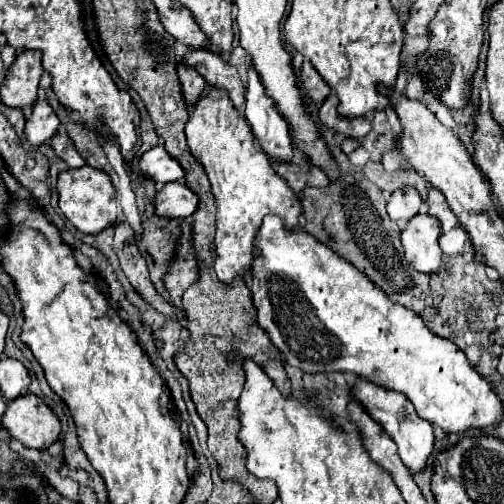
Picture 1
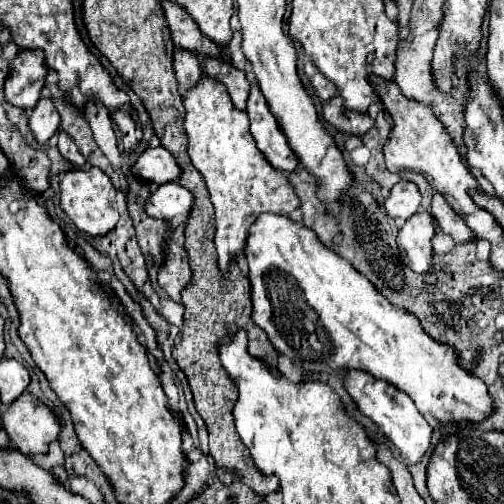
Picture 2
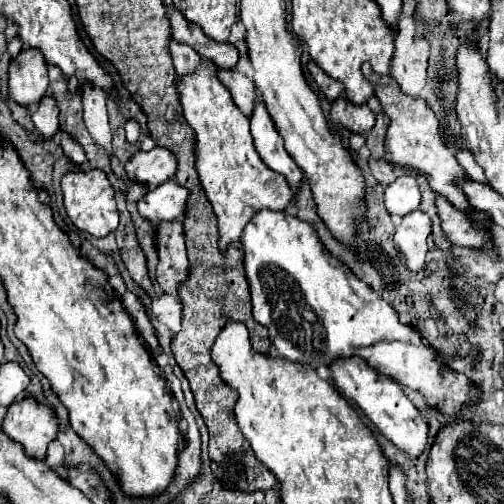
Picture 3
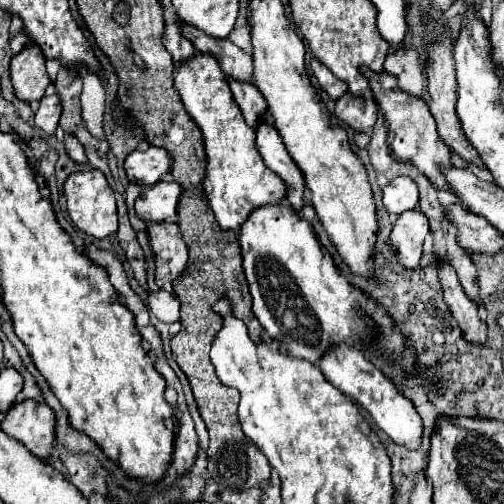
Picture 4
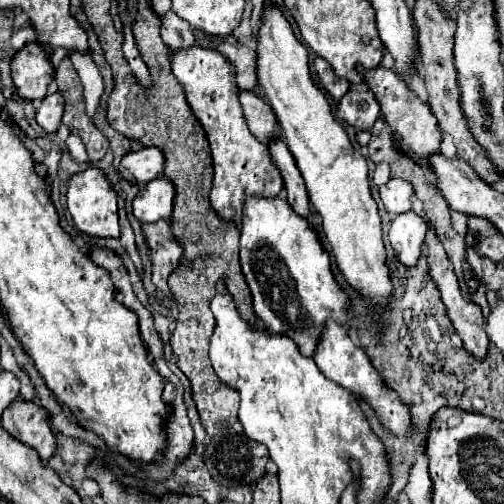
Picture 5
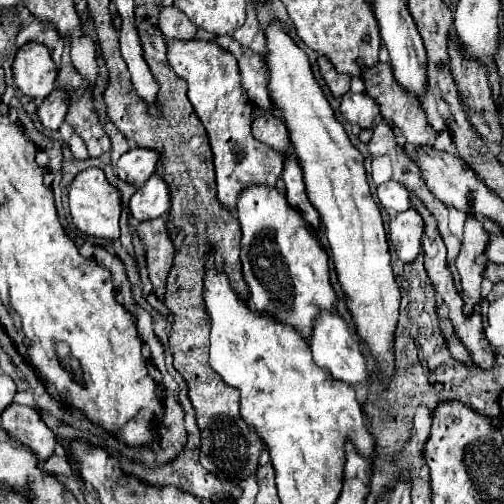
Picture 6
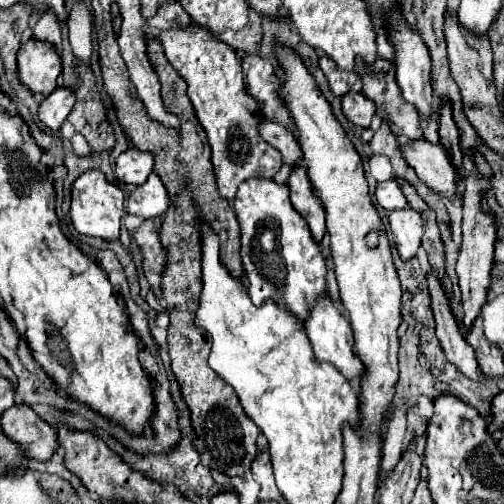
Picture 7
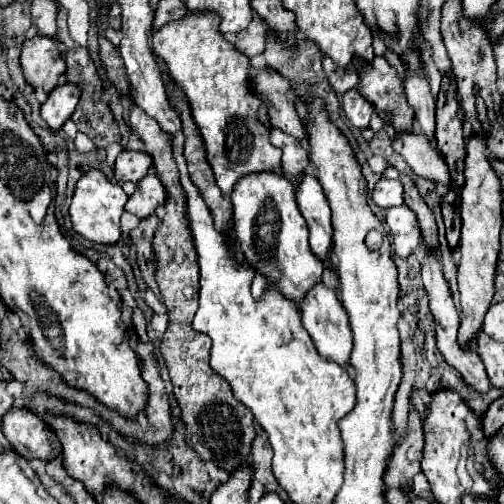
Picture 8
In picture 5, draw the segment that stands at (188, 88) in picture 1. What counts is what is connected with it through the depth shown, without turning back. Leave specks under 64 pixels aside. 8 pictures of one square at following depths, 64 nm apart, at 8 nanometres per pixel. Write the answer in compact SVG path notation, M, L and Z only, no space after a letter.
M166 12L162 16L162 40L164 44L170 48L170 52L176 52L176 50L186 50L190 46L196 44L194 40L194 28L182 20L176 12Z

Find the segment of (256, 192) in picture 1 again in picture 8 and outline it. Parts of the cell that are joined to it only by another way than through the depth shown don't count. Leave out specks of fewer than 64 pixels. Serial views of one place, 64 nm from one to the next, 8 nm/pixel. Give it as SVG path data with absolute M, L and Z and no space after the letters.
M190 12L186 18L162 26L152 38L152 48L164 62L170 78L186 92L192 118L206 144L208 164L224 196L232 194L240 178L280 168L282 152L268 140L266 106L250 88L250 60L224 40L218 32L218 18L212 12Z

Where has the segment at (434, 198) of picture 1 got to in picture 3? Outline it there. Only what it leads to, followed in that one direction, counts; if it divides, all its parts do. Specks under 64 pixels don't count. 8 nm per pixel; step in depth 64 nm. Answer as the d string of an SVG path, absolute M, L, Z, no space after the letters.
M438 196L436 210L442 220L442 230L454 246L468 246L468 248L482 248L486 242L492 240L490 230L476 230L466 214L454 208L446 198Z

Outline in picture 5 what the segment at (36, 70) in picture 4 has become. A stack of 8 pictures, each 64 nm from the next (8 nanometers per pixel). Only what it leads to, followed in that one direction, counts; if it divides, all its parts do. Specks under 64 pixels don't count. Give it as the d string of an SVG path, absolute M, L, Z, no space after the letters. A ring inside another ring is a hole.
M30 42L16 52L10 68L20 98L32 102L46 96L46 88L52 80L52 66L48 62L48 54L38 42ZM60 92L48 94L40 108L36 110L36 122L46 130L46 132L56 132L60 126L60 118L64 112L64 98Z

